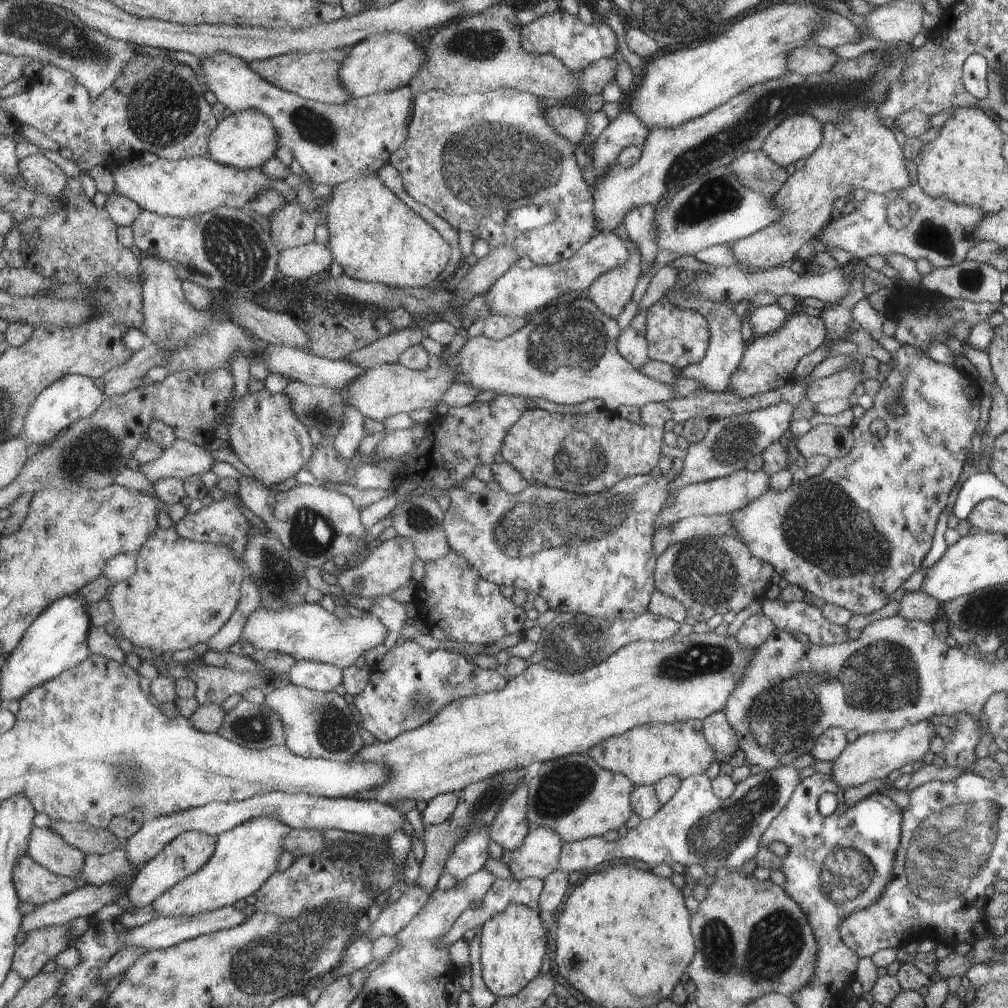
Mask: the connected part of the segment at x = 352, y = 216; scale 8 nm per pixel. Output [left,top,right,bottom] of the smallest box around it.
[321,174,449,288]

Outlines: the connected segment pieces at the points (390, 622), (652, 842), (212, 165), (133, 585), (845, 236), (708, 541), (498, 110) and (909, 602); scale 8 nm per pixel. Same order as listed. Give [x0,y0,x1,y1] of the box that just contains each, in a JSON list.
[[370,594,406,649],[557,765,799,875],[112,157,296,219],[107,527,249,653],[817,184,984,267],[656,534,773,622],[389,88,599,265],[898,589,942,622]]

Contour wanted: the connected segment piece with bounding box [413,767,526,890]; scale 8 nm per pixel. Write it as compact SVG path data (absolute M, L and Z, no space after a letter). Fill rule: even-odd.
M523 767L512 768L508 771L497 772L496 775L488 776L487 779L469 783L467 787L457 792L459 804L452 812L452 815L439 824L424 828L424 856L421 864L418 864L419 874L413 885L419 885L421 888L429 890L436 888L439 875L444 870L446 856L453 850L454 844L474 829L489 825L499 810L501 803L512 793L512 790L520 784L525 776L526 772Z

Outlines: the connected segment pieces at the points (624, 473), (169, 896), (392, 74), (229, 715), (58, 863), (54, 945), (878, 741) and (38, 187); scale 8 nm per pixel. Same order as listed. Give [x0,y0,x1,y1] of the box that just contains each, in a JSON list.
[[501,403,671,494],[152,815,291,917],[340,32,428,98],[217,699,285,750],[28,826,87,880],[12,923,75,981],[829,721,935,789],[19,155,69,196]]

